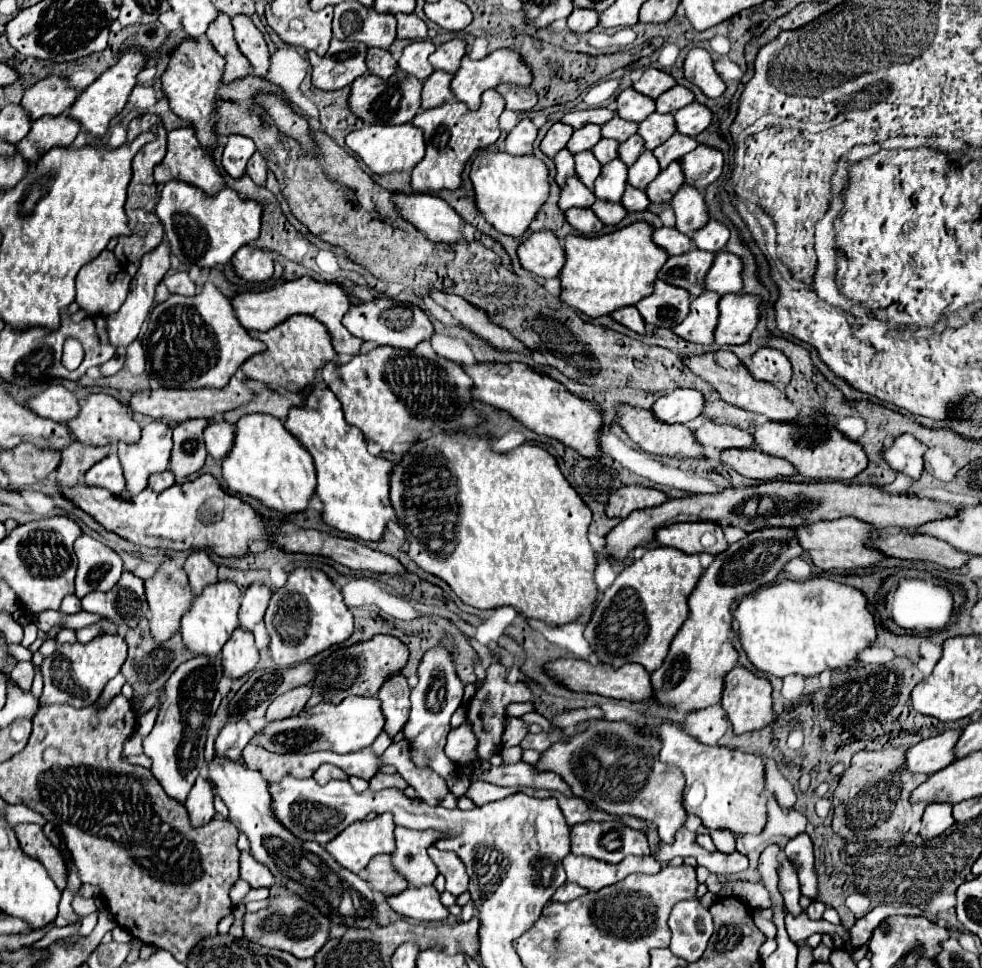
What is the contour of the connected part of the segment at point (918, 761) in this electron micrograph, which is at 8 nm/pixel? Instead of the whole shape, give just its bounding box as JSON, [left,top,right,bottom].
[904,731,960,775]

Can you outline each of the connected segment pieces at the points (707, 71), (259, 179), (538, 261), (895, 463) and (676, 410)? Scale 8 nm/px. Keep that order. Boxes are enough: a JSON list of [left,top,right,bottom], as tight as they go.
[[684,47,726,97],[246,151,266,185],[518,231,564,279],[882,435,926,479],[654,389,704,423]]

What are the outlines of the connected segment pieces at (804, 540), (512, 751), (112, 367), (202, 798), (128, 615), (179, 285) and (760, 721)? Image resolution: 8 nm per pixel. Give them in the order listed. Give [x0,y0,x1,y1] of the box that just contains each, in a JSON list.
[[796,517,886,571],[501,746,523,765],[101,356,125,376],[184,777,214,827],[82,571,148,627],[164,271,196,295],[722,665,774,733]]

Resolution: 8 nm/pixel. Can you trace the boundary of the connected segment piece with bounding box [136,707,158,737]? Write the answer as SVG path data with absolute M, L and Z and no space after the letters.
M154 707L154 709L150 709L148 713L144 713L144 715L140 715L140 717L138 717L138 727L136 727L136 733L138 733L140 737L146 737L146 735L152 731L154 721L156 721L156 713L158 713L158 709Z

